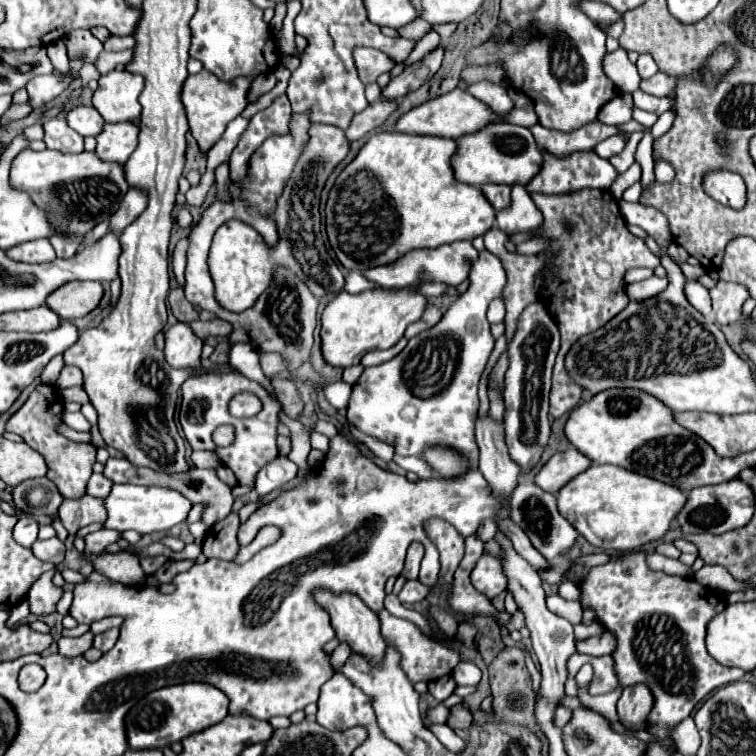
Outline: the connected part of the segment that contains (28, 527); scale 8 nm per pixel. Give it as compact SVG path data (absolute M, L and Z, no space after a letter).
M20 516L18 524L14 526L14 540L24 546L30 548L38 538L38 522L32 516Z

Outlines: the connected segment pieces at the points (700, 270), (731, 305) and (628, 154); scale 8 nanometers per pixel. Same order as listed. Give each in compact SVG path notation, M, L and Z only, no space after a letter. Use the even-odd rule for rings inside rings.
M687 262L681 263L679 267L682 269L687 280L697 279L697 277L702 276L707 272L706 268L703 266L692 266Z
M720 280L714 288L710 288L712 312L718 324L734 324L742 318L742 304L748 298L748 290L740 284L720 286Z
M634 132L634 134L630 134L630 140L628 140L626 148L624 148L618 156L612 156L612 158L610 158L612 166L614 166L620 174L626 172L626 170L634 164L634 152L636 152L636 146L638 146L638 142L640 142L642 136L644 136L644 132Z

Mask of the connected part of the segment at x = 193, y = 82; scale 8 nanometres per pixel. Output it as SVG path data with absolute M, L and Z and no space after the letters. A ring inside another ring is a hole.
M202 70L194 76L188 76L184 80L180 100L182 100L184 110L186 110L190 132L196 138L202 154L206 154L222 138L228 122L234 120L236 116L240 116L240 112L246 108L246 104L248 104L246 94L248 94L250 82L252 82L252 78L248 78L248 80L246 78L236 78L234 82L222 82L206 70Z

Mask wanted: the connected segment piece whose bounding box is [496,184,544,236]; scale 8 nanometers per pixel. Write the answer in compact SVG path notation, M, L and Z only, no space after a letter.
M514 184L512 186L512 206L496 214L496 226L506 236L510 236L516 232L528 232L528 230L540 228L542 222L544 222L542 212L536 208L526 188L520 184Z

